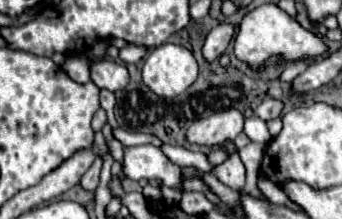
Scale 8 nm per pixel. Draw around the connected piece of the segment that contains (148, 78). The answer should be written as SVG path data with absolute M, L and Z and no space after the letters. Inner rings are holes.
M176 44L152 48L142 68L142 82L162 98L174 98L194 84L198 64L190 50Z

